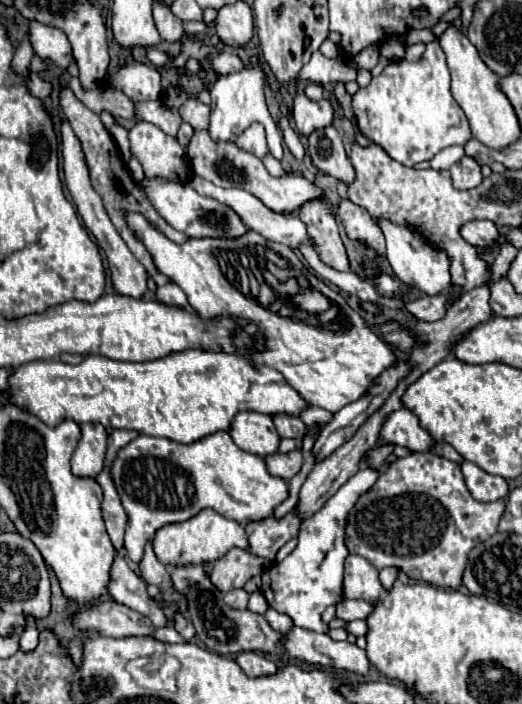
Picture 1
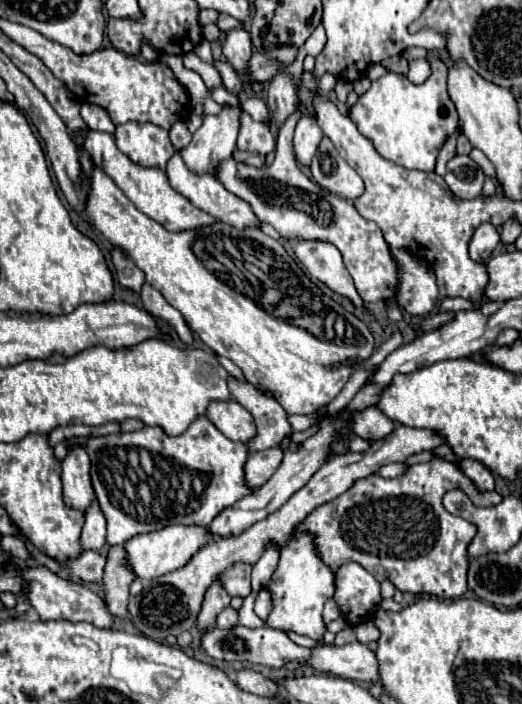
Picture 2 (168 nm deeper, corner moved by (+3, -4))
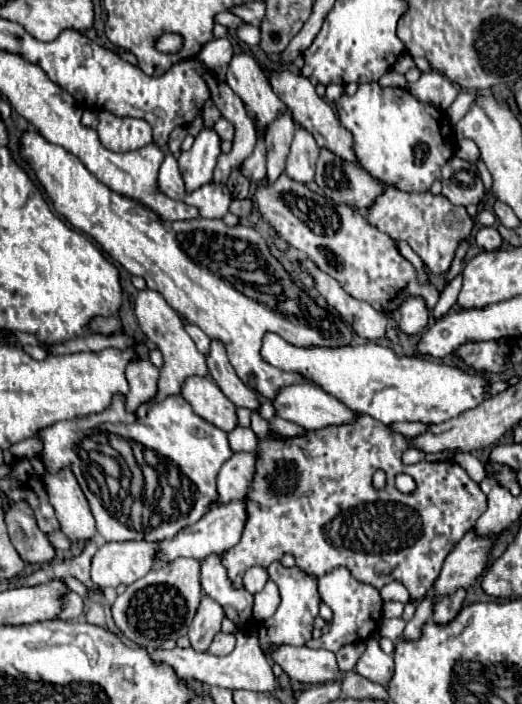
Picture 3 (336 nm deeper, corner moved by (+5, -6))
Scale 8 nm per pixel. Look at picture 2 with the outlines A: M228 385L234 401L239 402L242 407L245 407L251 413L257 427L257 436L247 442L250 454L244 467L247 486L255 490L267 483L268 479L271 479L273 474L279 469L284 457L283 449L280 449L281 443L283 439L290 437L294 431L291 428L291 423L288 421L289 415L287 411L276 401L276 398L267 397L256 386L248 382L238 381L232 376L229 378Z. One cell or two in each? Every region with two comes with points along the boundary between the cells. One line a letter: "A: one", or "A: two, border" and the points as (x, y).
A: two, border (279, 447), (273, 446), (250, 452)

